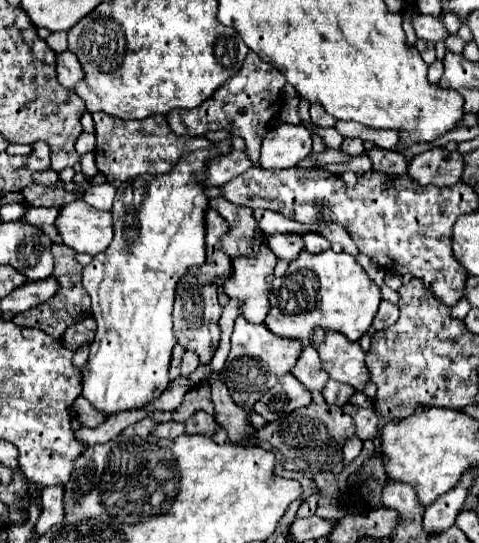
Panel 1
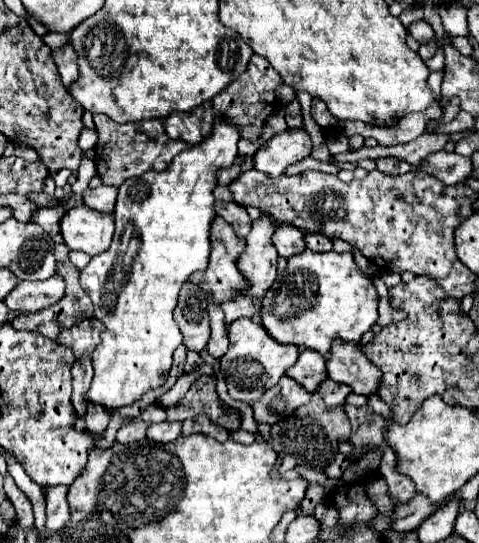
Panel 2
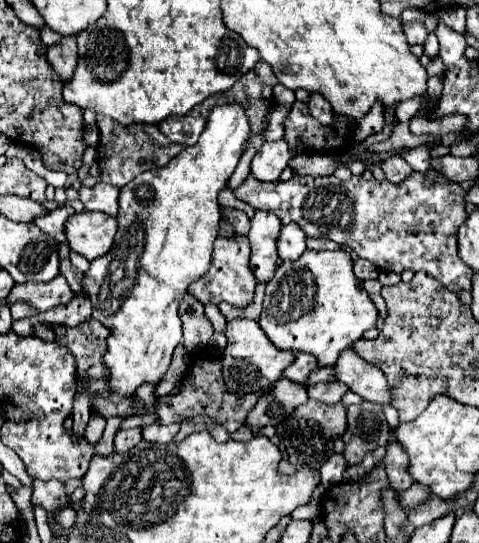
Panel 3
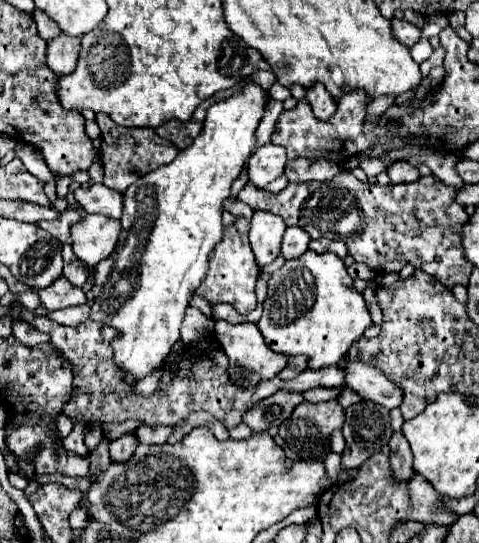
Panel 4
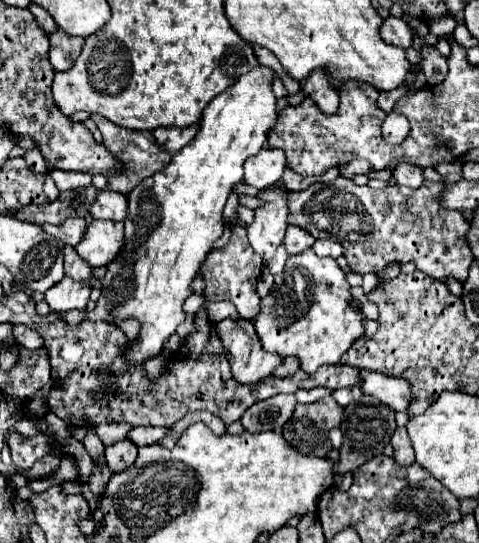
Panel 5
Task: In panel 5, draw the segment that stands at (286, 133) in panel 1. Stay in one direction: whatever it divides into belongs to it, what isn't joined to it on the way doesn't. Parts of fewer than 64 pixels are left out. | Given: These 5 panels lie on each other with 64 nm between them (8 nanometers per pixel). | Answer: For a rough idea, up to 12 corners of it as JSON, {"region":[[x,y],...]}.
{"region":[[264,148],[244,162],[244,182],[262,190],[282,178],[286,158]]}

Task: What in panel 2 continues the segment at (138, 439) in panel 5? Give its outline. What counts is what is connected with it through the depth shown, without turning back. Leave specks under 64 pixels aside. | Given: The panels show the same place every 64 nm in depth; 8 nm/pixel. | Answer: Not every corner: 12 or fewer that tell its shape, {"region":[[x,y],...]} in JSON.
{"region":[[180,422],[150,424],[146,436],[172,442],[180,436]]}

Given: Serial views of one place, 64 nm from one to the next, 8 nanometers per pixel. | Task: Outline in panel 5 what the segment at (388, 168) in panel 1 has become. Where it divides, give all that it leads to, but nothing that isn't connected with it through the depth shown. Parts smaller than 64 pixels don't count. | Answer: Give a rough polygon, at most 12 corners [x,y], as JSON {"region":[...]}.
{"region":[[398,164],[392,176],[402,186],[420,188],[424,174],[412,164]]}

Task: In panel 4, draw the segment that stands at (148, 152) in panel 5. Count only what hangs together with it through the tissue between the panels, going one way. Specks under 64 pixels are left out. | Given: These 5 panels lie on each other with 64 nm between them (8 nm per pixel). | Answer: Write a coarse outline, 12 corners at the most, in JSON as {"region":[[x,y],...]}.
{"region":[[96,114],[102,130],[104,184],[126,192],[144,174],[170,164],[166,140],[138,148],[142,130]]}

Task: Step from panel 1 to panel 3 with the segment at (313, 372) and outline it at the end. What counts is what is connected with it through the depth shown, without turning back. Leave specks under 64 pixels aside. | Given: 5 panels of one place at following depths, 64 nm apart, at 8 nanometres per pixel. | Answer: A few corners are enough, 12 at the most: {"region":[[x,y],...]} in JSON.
{"region":[[294,354],[282,376],[298,382],[318,368],[314,356]]}

